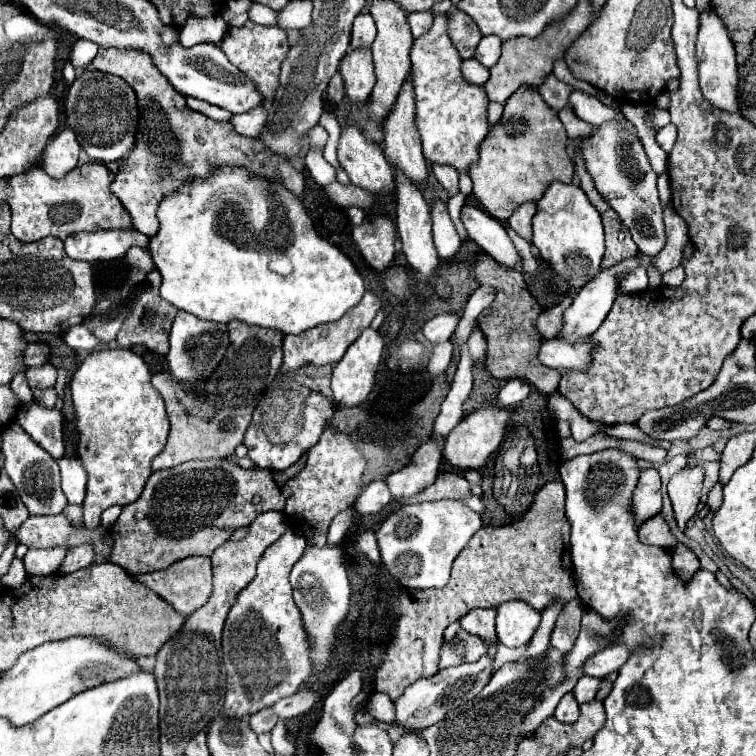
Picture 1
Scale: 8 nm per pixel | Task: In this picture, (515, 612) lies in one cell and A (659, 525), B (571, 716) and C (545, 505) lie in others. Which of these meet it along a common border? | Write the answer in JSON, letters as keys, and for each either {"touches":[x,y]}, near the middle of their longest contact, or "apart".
{"A":"apart","B":"apart","C":{"touches":[520,601]}}

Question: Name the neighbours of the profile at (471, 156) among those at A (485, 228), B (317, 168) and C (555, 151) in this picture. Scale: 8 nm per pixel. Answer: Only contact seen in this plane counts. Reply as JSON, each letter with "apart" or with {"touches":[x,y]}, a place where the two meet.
{"A":"apart","B":"apart","C":{"touches":[479,151]}}

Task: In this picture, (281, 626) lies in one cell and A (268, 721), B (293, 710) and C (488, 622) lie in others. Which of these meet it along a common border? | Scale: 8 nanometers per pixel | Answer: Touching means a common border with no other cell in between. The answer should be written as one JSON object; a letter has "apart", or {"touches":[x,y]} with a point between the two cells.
{"A":{"touches":[258,711]},"B":{"touches":[286,696]},"C":"apart"}

